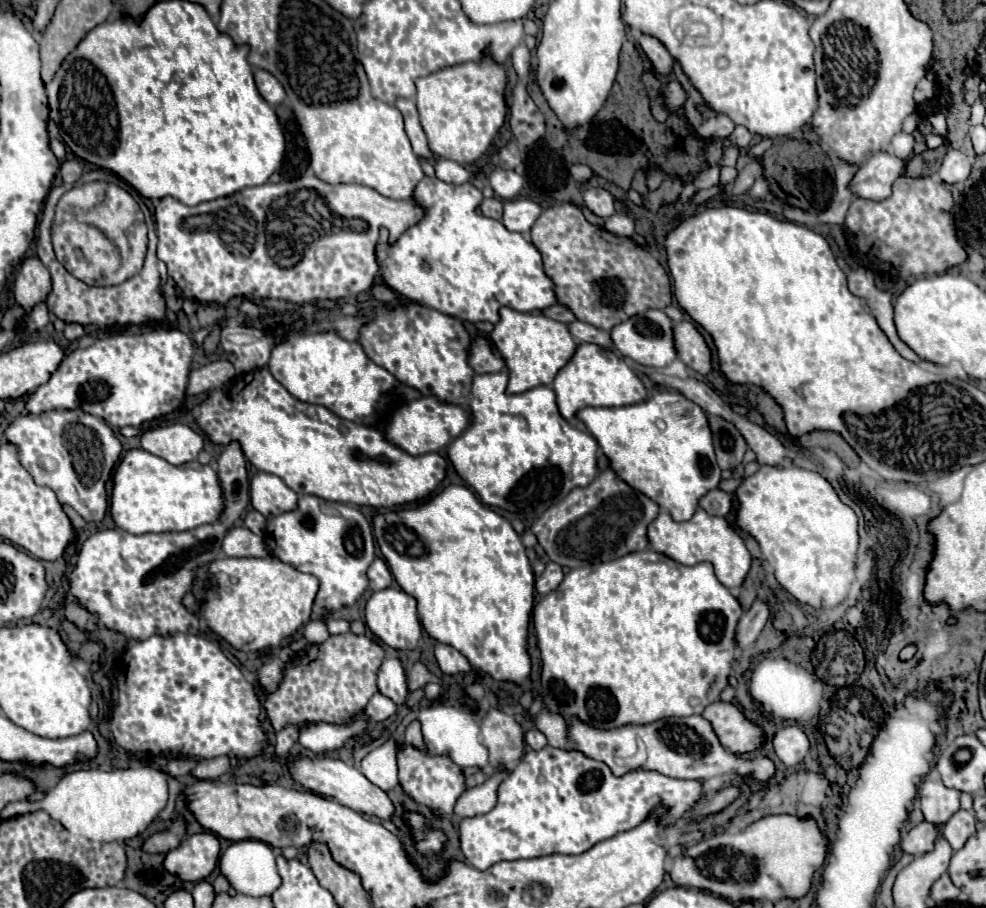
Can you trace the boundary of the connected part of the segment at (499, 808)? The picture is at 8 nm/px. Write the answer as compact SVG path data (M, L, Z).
M544 746L538 752L526 752L520 764L502 780L502 784L498 786L498 804L488 814L464 818L460 822L462 852L466 856L466 862L476 870L488 870L502 860L538 858L548 854L582 854L596 842L638 826L658 804L664 804L668 808L666 824L672 826L678 818L688 816L688 810L698 798L700 784L694 780L672 780L652 770L632 770L616 778L606 764L590 760L580 752L566 752Z

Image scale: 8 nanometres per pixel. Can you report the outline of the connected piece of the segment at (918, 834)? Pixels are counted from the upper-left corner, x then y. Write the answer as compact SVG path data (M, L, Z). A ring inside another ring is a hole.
M926 820L920 822L902 838L902 850L912 856L930 852L934 848L938 836L942 834L942 828L944 828L944 824L930 824Z

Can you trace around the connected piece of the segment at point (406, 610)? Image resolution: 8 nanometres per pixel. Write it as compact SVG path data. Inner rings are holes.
M384 588L378 590L370 596L370 600L366 602L366 624L368 628L388 646L396 648L396 650L412 650L418 646L420 634L422 634L422 626L418 620L418 612L416 612L416 598L406 594L400 588Z

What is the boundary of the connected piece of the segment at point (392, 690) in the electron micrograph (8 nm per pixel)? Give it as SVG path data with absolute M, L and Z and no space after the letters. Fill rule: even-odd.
M386 658L378 670L378 690L402 706L408 696L408 678L400 658Z

